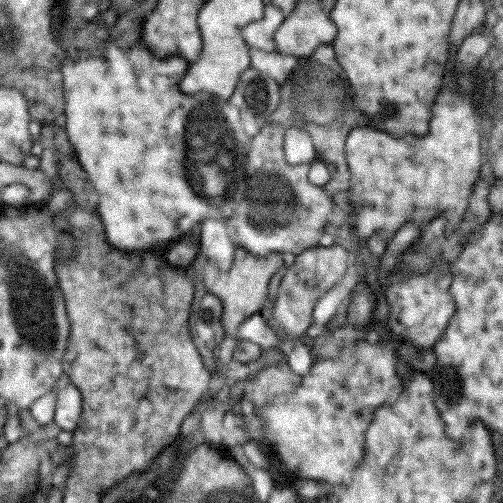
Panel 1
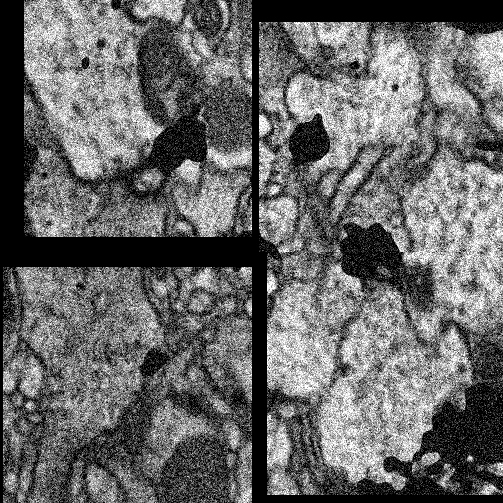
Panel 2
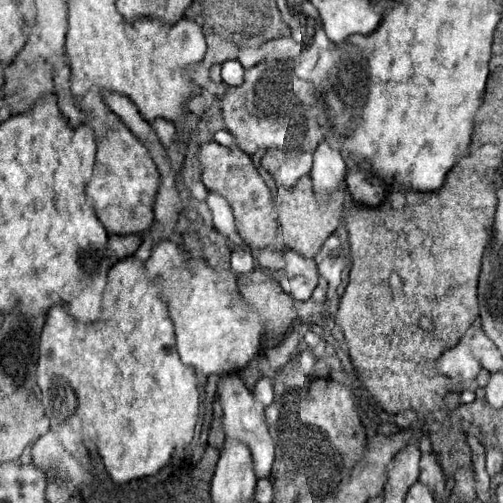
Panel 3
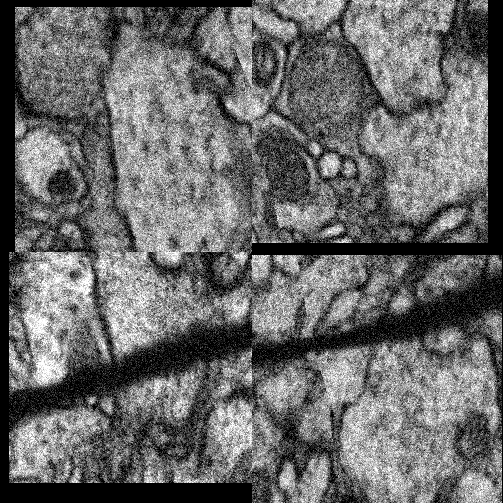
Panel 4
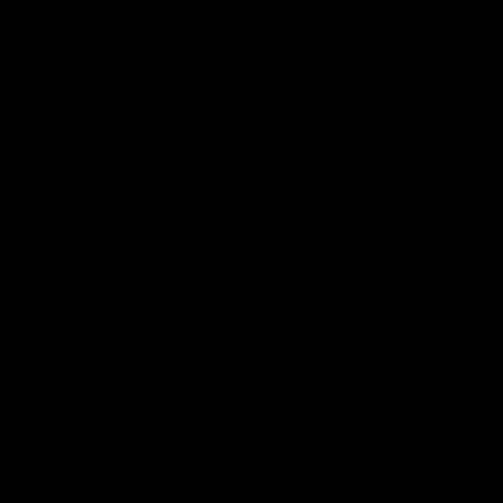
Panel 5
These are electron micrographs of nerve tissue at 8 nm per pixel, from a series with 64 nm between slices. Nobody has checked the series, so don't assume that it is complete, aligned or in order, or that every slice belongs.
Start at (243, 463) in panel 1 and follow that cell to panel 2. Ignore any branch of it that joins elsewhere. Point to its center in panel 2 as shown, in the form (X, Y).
(235, 437)

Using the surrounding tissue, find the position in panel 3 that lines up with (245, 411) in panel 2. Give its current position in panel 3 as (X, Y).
(255, 364)

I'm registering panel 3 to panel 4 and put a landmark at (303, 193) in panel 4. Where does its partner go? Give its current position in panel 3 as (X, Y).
(258, 104)

